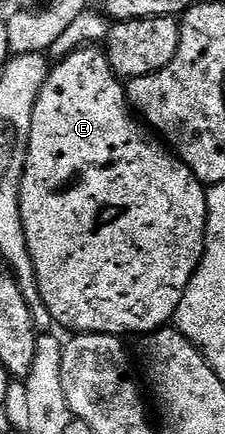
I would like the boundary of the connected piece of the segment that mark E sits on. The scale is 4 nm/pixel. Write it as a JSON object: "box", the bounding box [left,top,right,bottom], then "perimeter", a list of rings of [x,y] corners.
{"box":[20,46,207,338],"perimeter":[[[95,46],[79,48],[50,69],[33,107],[32,132],[20,184],[20,210],[25,240],[32,258],[33,277],[39,284],[41,298],[49,314],[59,328],[72,328],[70,331],[75,334],[96,332],[123,338],[126,332],[150,334],[174,321],[177,306],[181,306],[181,298],[203,257],[207,233],[207,188],[154,131],[144,127],[133,115],[133,109],[127,102],[124,81],[115,75],[107,61],[106,51]]]}

